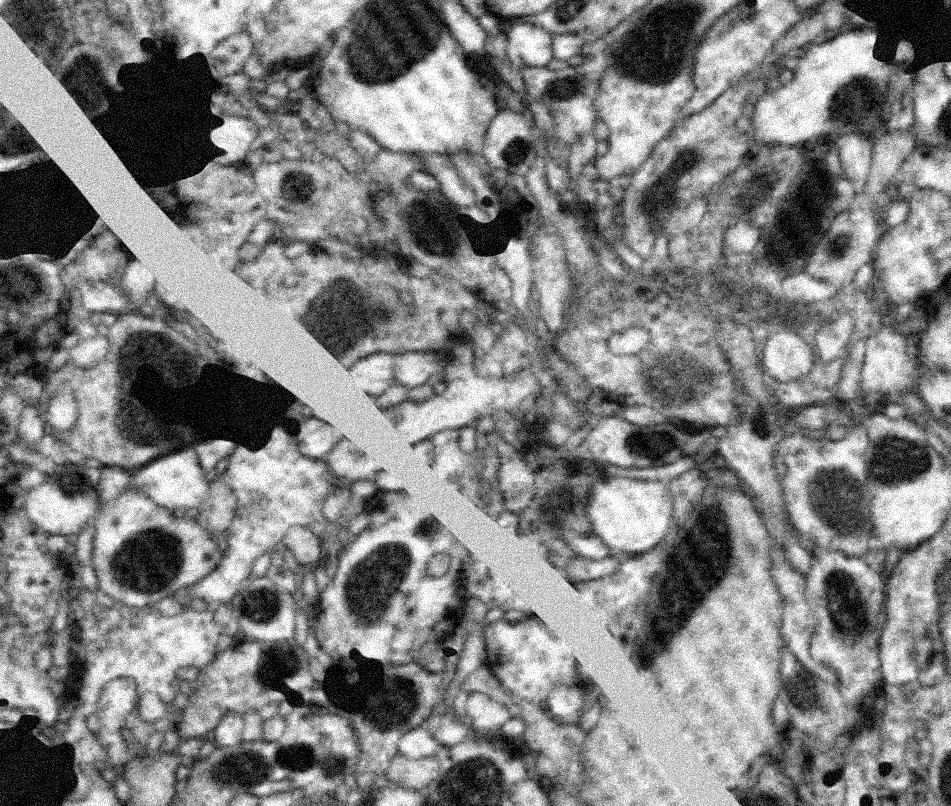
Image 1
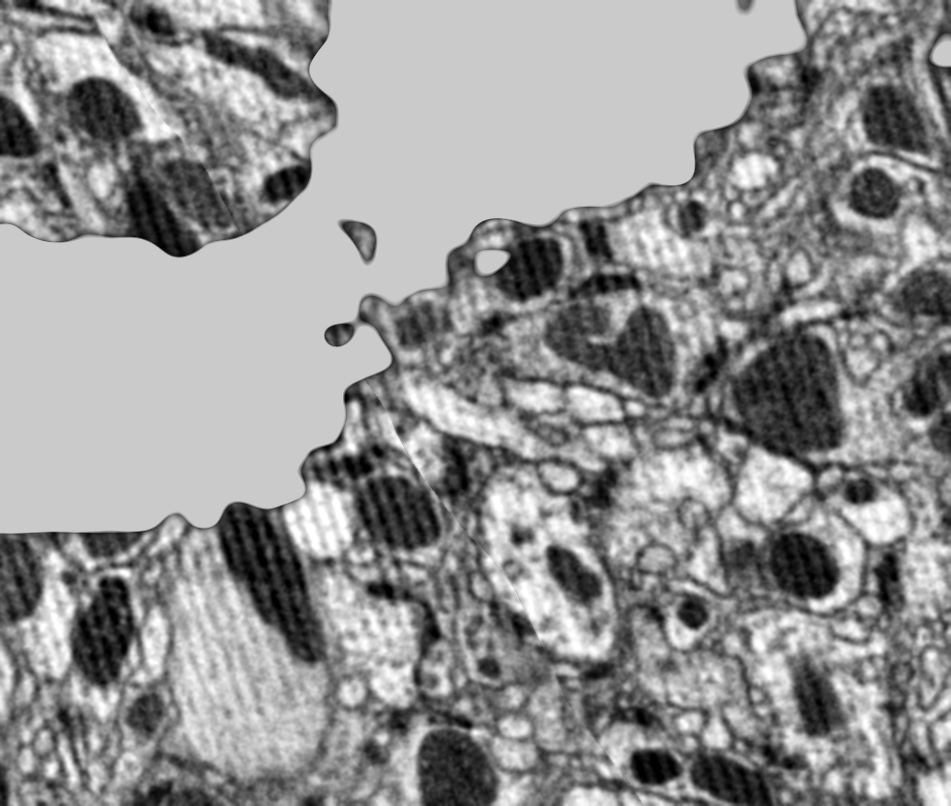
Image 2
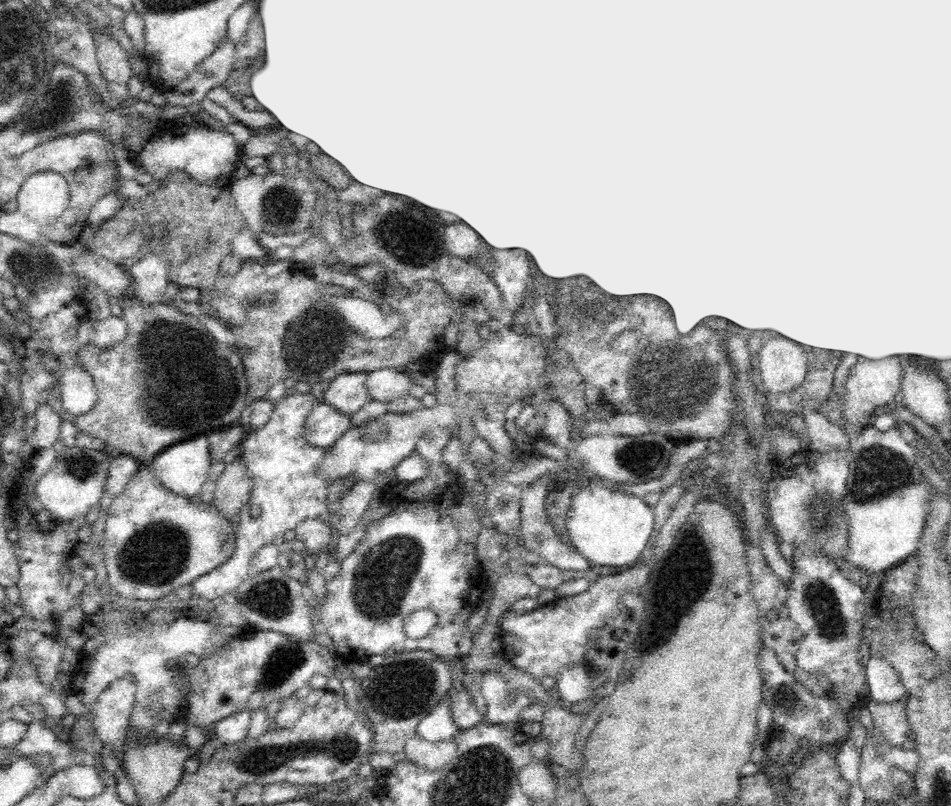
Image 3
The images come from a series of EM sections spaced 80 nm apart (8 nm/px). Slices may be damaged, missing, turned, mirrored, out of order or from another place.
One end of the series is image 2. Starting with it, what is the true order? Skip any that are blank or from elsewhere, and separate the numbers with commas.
2, 1, 3

